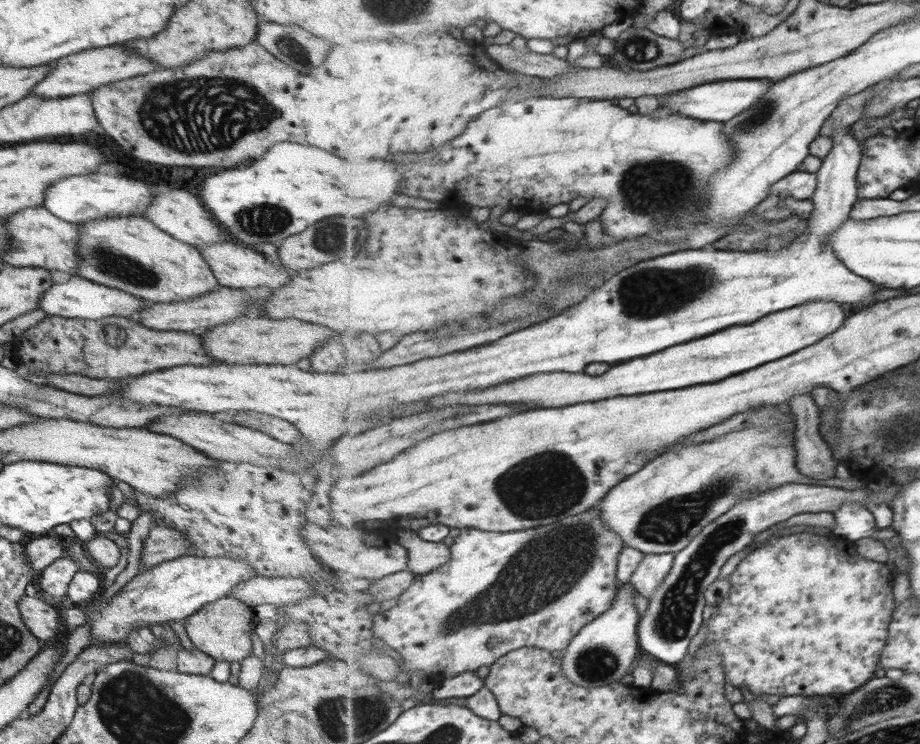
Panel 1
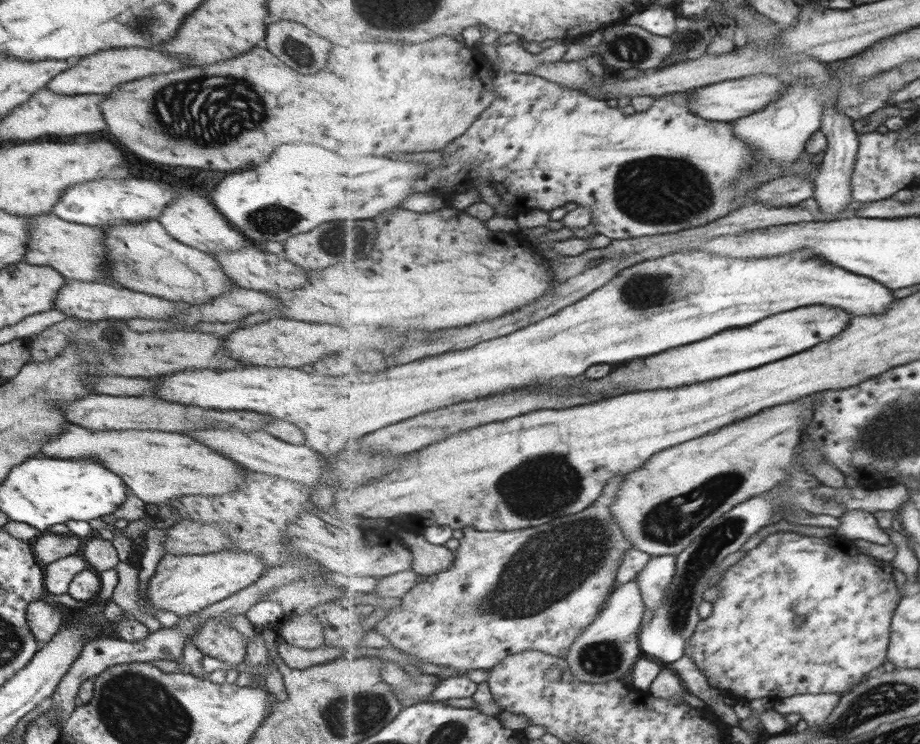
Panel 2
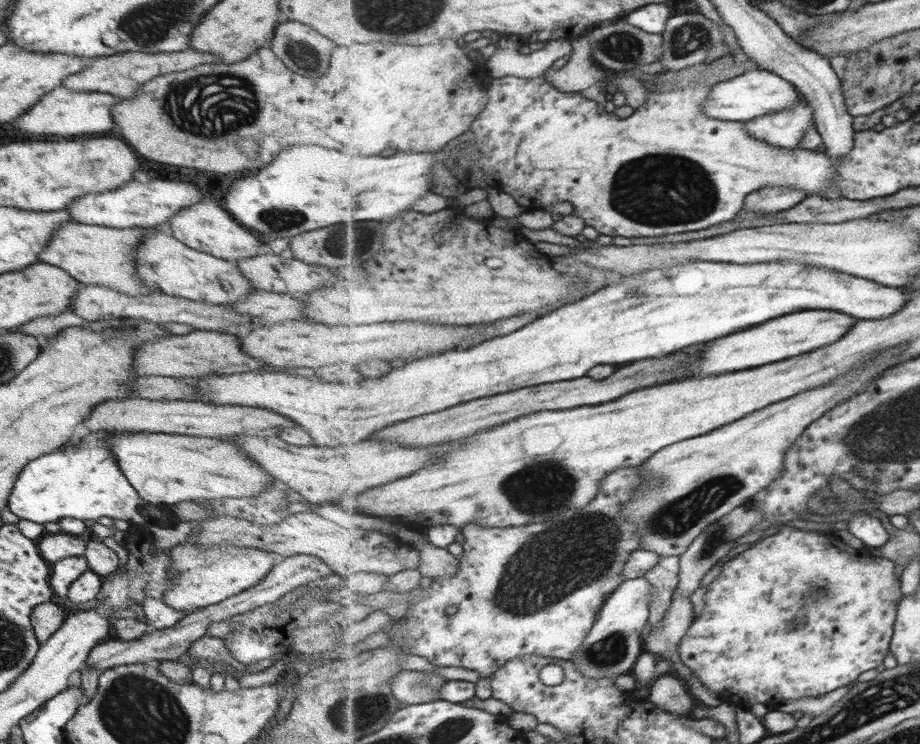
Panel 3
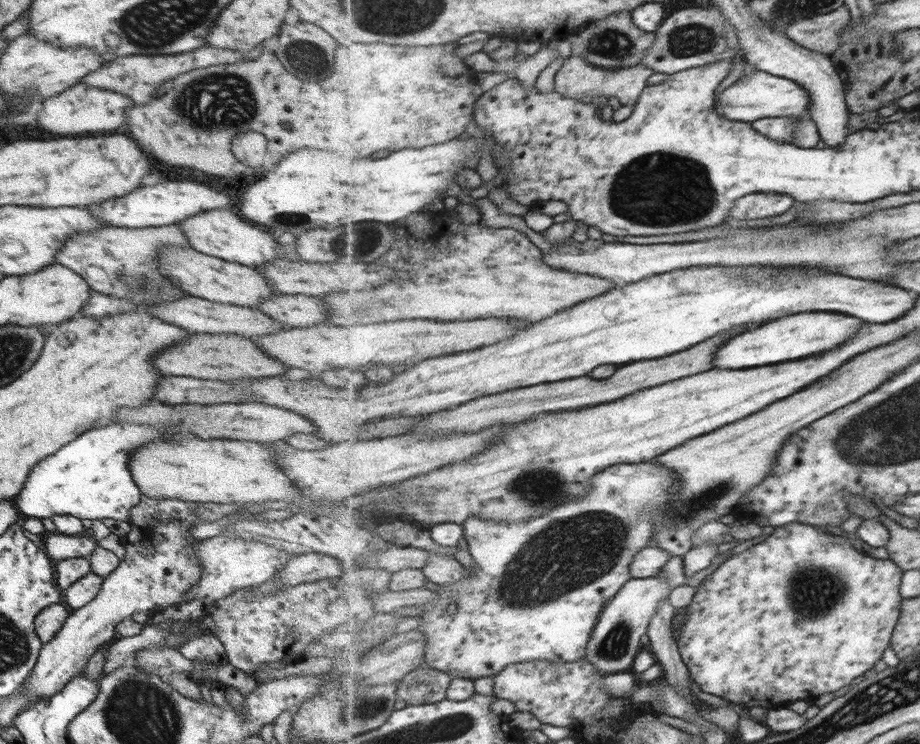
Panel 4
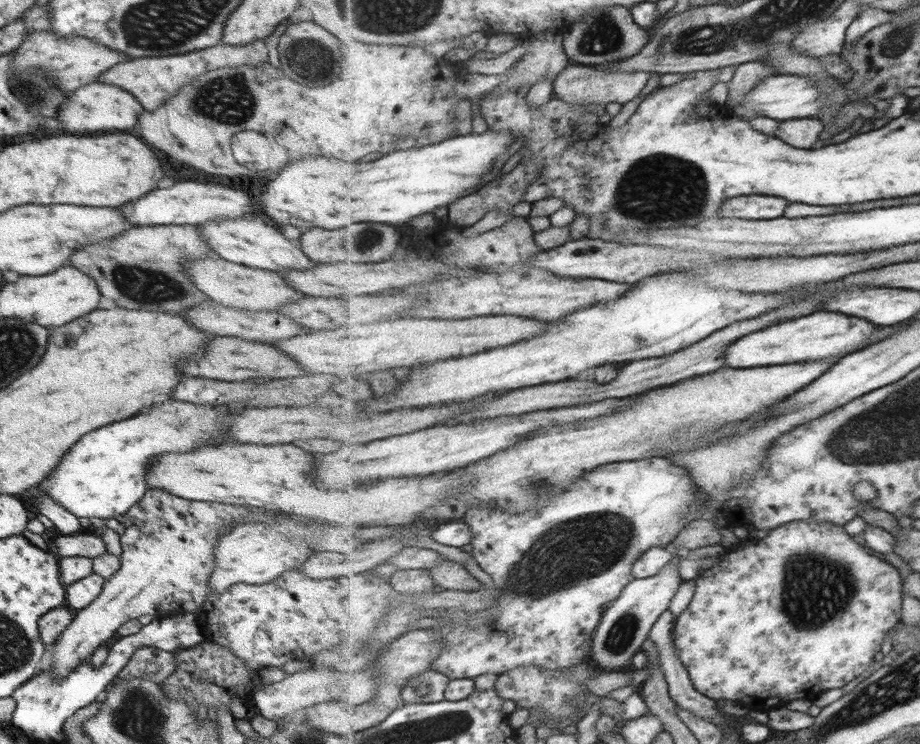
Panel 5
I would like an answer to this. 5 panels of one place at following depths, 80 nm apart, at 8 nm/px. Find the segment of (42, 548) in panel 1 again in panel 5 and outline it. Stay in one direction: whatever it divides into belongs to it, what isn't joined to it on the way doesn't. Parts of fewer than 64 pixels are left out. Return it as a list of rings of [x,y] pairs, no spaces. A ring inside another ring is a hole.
[[[98,534],[59,535],[53,540],[53,554],[58,558],[82,556],[96,558],[107,552],[105,543]]]

